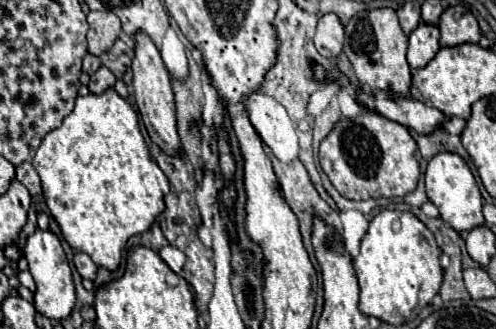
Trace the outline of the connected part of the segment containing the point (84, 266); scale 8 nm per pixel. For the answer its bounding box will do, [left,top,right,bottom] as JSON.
[73,253,97,281]

